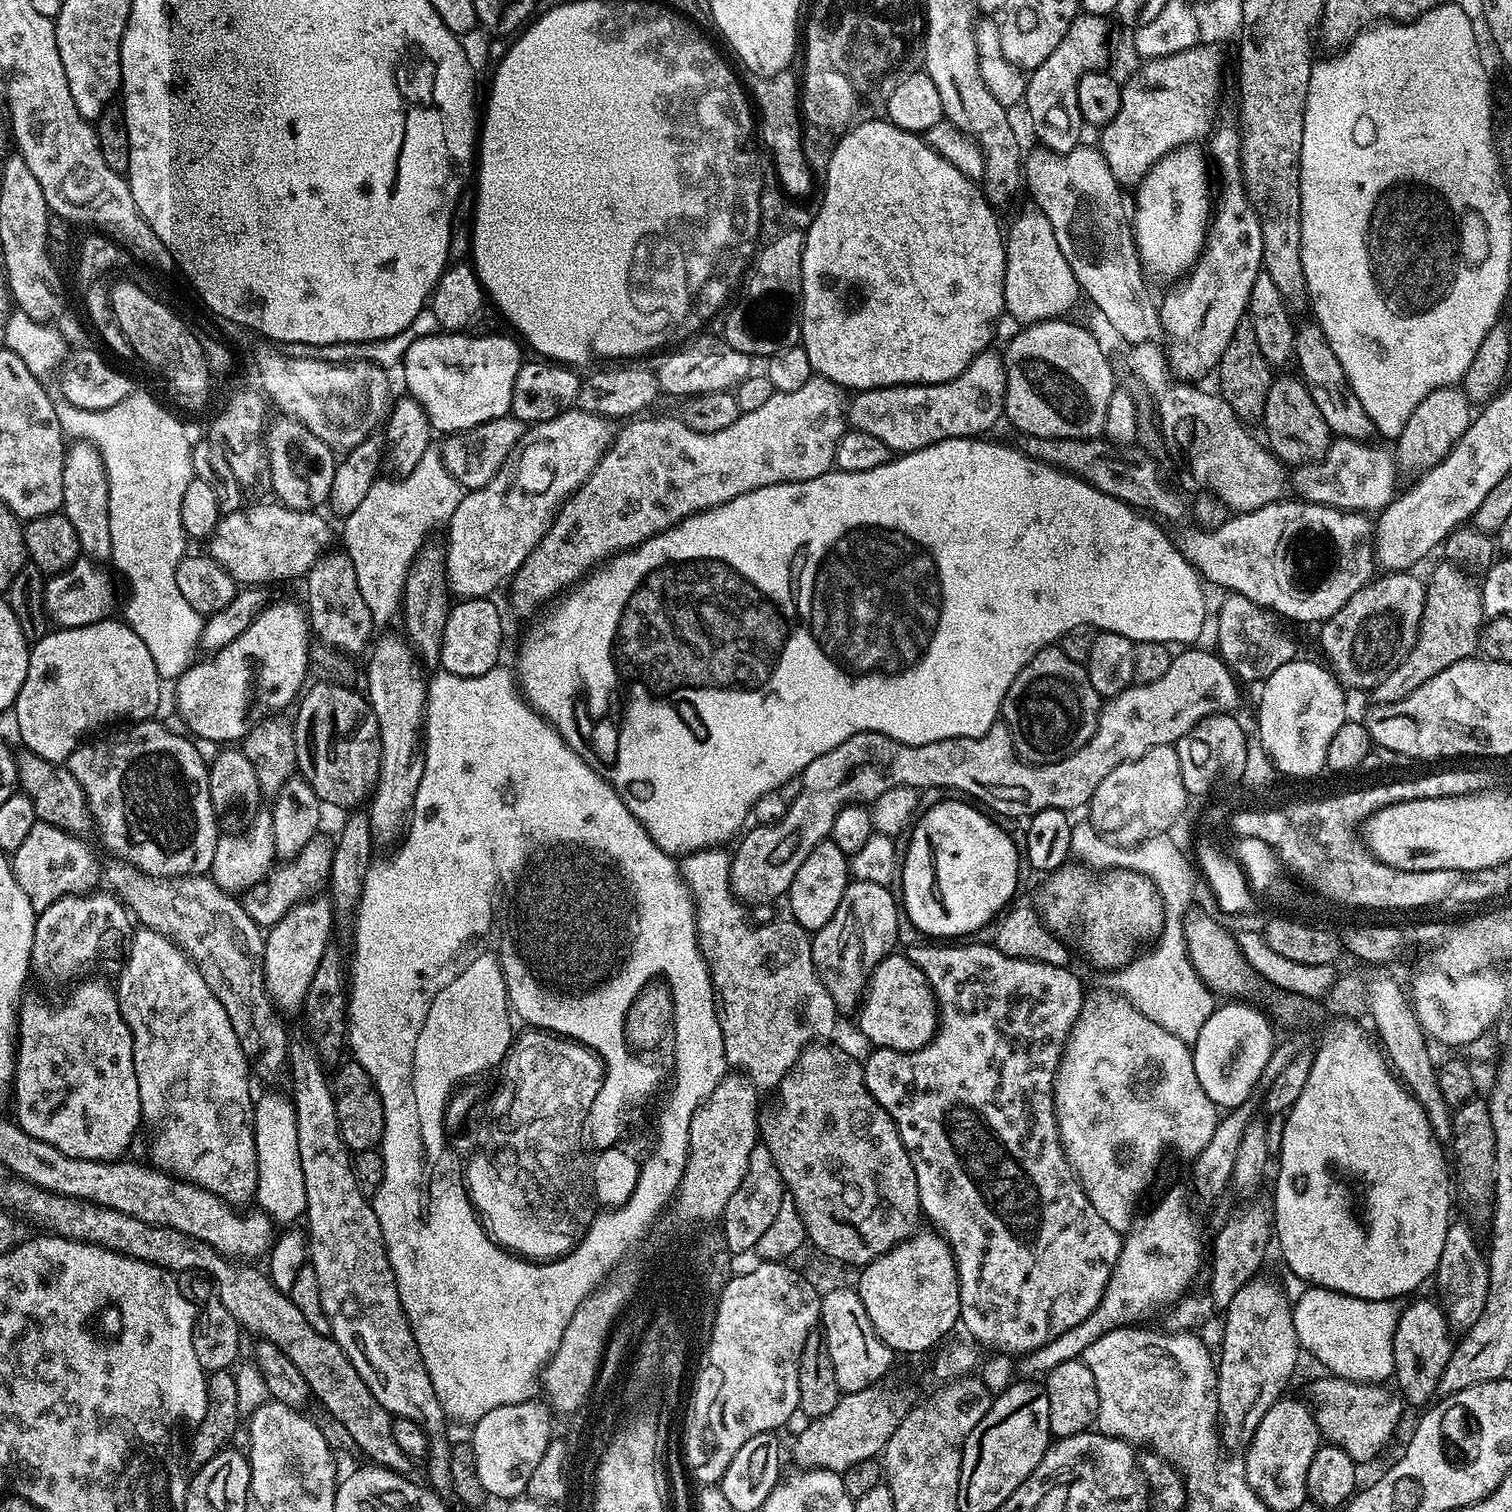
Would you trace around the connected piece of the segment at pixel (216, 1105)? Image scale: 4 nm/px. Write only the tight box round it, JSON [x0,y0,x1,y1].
[115,927,260,1206]

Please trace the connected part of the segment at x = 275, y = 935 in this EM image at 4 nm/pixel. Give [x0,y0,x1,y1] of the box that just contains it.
[264,894,334,1013]

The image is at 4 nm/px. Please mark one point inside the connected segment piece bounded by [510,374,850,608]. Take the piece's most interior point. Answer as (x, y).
(656, 472)

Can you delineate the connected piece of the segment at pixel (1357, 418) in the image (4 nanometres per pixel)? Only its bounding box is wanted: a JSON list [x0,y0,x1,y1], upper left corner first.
[1295,322,1378,441]

